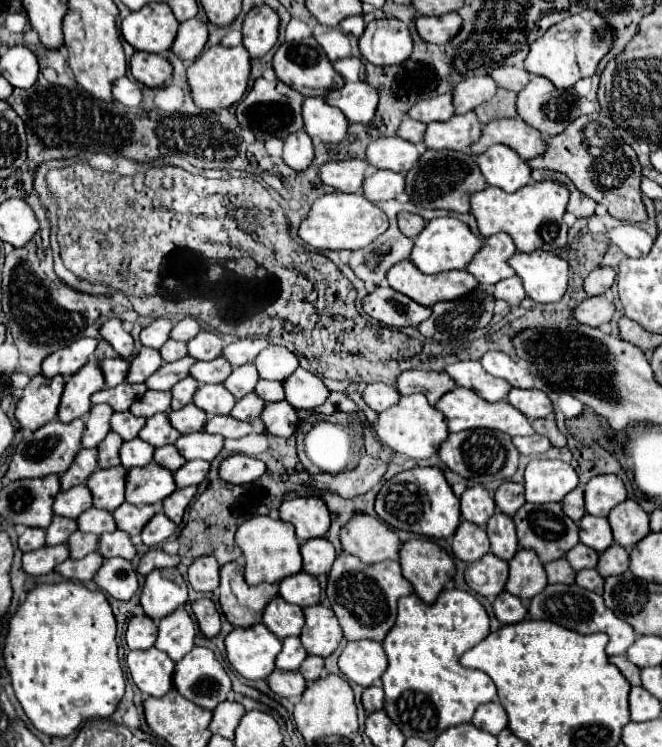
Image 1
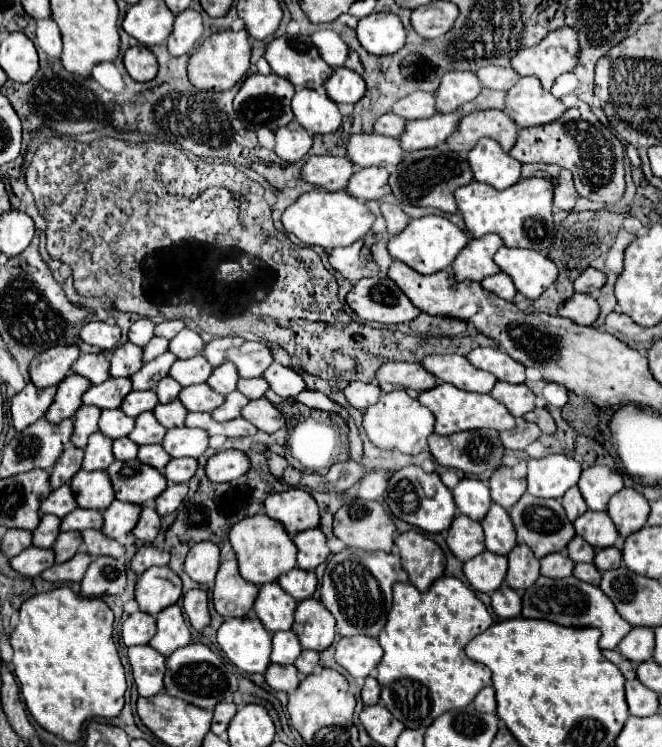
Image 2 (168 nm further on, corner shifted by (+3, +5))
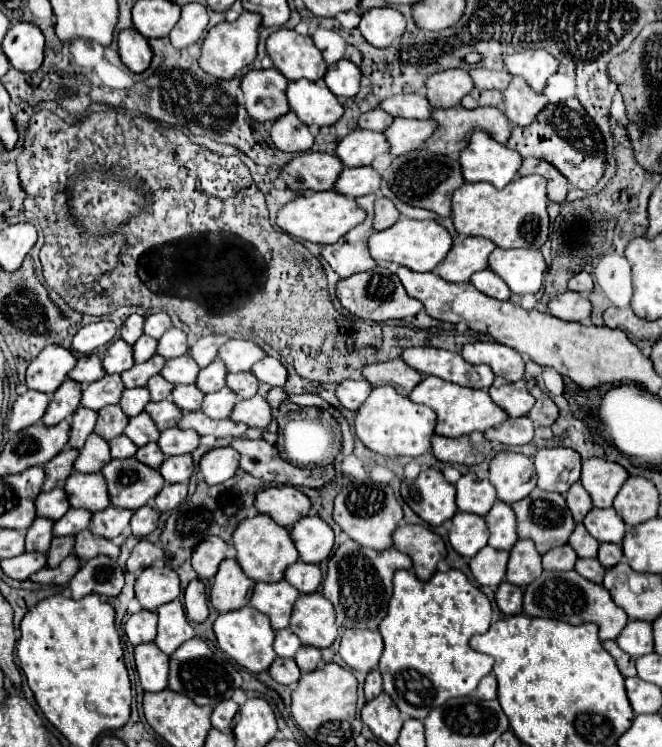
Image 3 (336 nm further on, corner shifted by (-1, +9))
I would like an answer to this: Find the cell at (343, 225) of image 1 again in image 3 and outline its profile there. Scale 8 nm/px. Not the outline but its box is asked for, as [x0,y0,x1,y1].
[276,190,366,244]

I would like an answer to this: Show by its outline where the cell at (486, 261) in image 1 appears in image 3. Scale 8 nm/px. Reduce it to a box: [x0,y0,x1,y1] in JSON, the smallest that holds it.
[436,236,496,282]

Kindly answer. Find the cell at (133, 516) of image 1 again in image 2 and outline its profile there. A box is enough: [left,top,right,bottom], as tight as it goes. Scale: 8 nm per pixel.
[102,500,140,538]

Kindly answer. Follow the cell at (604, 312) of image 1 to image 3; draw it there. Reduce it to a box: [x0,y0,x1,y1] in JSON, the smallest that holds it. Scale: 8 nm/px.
[548,290,592,322]

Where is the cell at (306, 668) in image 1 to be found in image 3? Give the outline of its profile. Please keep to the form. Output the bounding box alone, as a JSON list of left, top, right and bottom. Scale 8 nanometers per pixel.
[294,646,322,672]

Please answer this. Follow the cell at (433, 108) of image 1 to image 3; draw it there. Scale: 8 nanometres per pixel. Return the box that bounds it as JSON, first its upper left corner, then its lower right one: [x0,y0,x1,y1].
[380,94,432,118]

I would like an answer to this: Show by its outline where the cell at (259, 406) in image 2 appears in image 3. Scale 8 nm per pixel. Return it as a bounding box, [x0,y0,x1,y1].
[230,394,272,428]

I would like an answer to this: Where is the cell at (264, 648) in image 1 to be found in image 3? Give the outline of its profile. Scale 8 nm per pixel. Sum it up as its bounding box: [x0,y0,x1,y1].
[214,606,276,672]

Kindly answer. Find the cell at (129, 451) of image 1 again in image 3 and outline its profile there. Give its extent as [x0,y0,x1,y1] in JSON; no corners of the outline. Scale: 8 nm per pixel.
[108,434,138,458]

